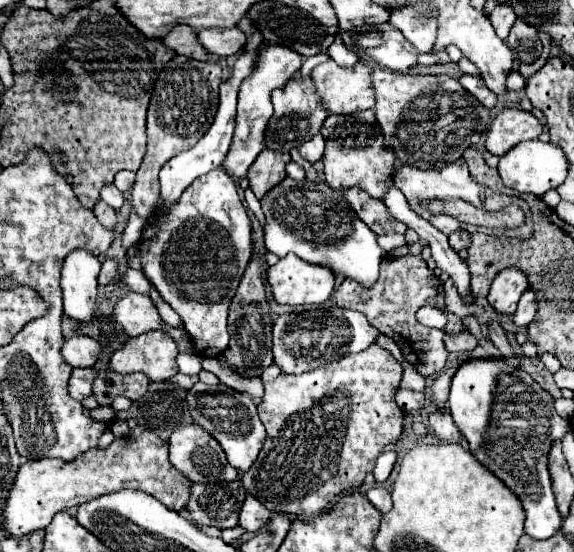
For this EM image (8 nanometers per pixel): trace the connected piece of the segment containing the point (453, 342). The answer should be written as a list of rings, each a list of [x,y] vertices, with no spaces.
[[[467,331],[451,336],[446,335],[444,341],[449,352],[471,352],[478,346],[477,339]]]

